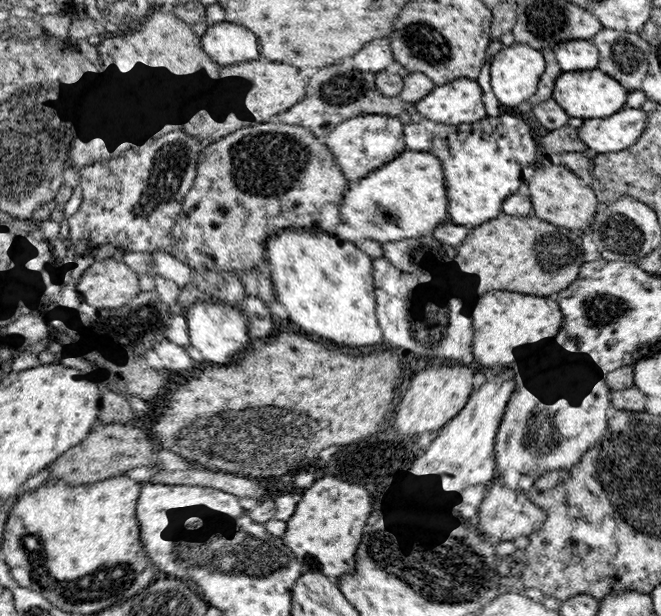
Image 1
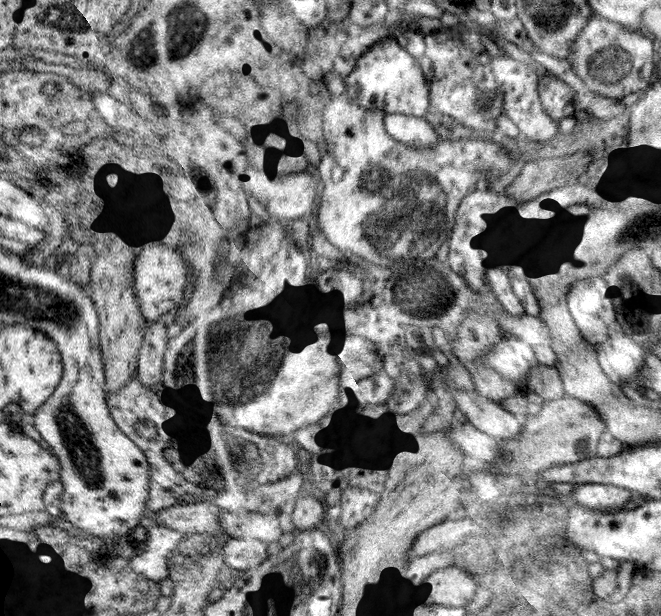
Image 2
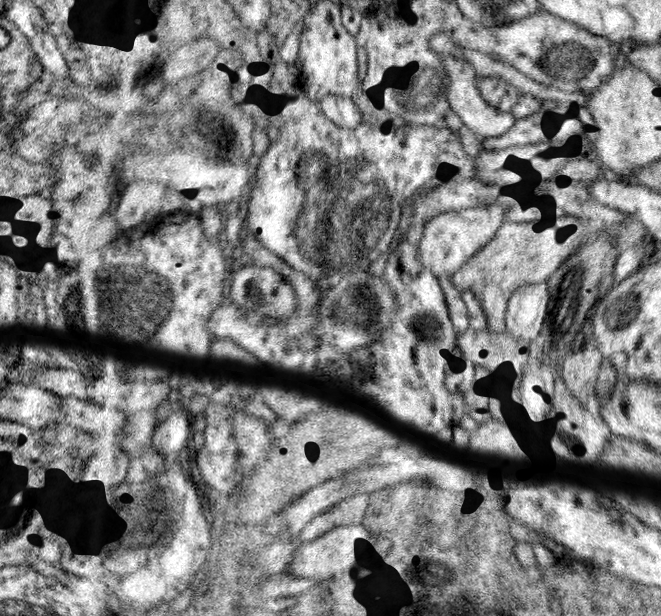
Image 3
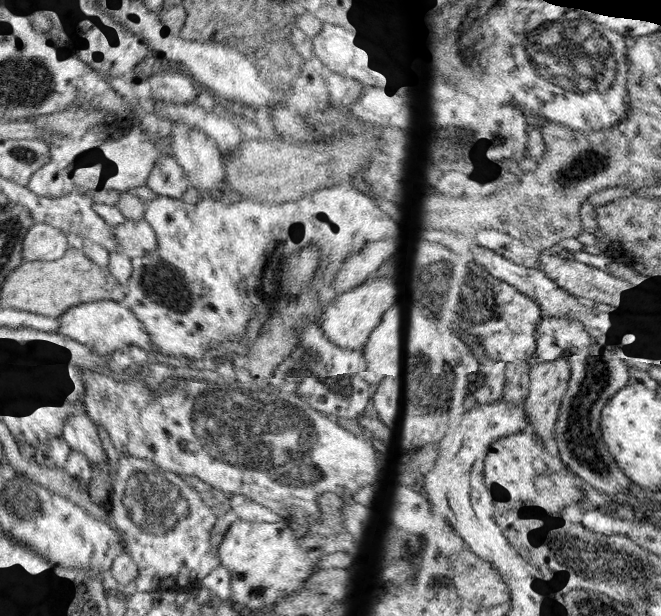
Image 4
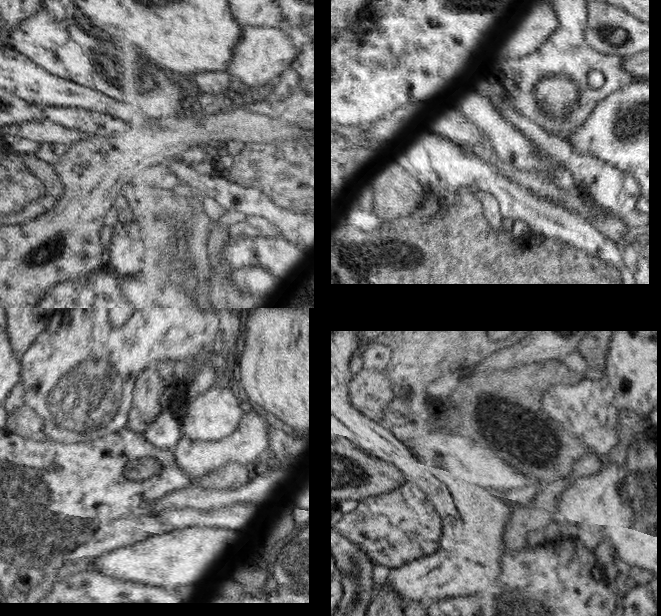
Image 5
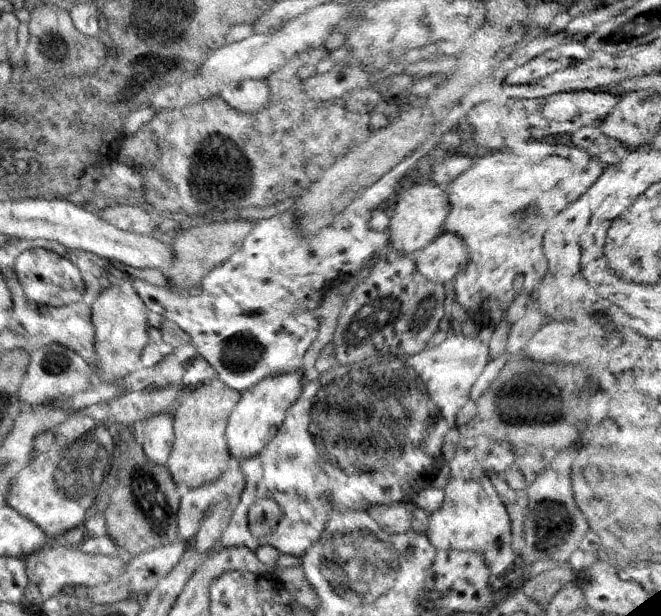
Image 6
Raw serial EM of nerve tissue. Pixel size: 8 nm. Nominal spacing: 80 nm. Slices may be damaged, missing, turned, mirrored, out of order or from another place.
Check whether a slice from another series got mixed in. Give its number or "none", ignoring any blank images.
1

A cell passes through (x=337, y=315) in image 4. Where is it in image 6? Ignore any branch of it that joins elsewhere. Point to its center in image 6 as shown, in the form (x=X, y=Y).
(x=415, y=219)

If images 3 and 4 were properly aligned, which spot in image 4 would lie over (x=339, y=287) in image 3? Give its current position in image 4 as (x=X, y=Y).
(x=237, y=373)

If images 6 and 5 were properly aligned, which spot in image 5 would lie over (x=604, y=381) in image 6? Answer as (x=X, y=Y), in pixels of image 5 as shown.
(x=420, y=400)

